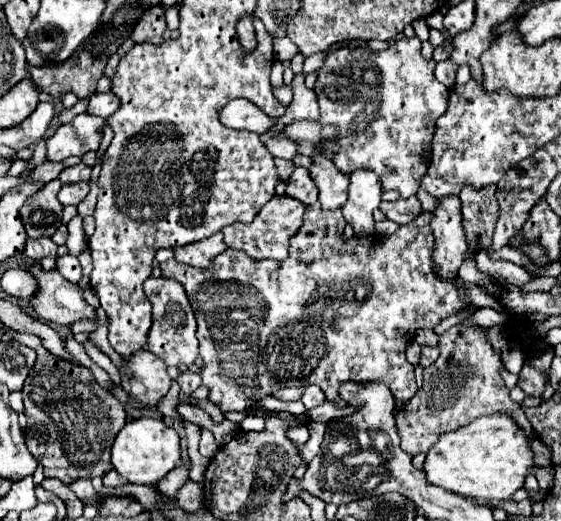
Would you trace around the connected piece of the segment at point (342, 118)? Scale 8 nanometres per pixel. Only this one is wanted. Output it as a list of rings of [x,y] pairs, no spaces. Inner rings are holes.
[[[403,37],[395,41],[387,51],[371,49],[339,49],[325,59],[323,65],[323,85],[315,83],[315,93],[321,101],[321,119],[319,121],[296,121],[285,127],[279,139],[287,137],[297,144],[297,153],[311,157],[313,147],[321,147],[326,157],[339,165],[341,173],[349,177],[355,169],[371,169],[377,173],[383,191],[395,189],[401,197],[411,197],[419,189],[419,181],[427,173],[425,157],[431,153],[431,141],[435,133],[437,119],[447,111],[449,89],[439,83],[433,75],[435,61],[423,59],[421,41],[417,37]],[[323,125],[339,125],[339,141],[327,141],[322,138]]]

